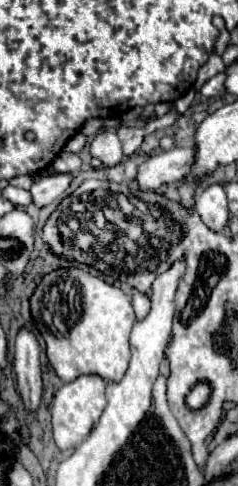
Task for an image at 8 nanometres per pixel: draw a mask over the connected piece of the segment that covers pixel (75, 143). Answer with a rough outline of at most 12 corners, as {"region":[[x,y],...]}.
{"region":[[78,132],[67,142],[63,150],[79,153],[87,137]]}

